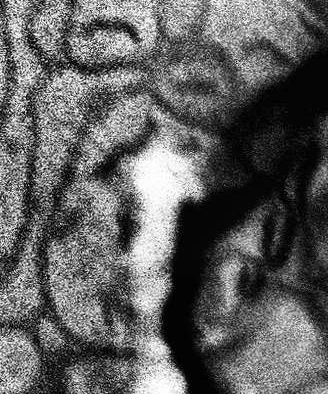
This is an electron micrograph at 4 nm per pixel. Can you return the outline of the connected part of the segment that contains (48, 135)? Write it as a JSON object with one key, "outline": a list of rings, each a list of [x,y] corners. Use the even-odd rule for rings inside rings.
{"outline":[[[64,62],[61,68],[45,71],[32,100],[32,157],[29,164],[28,191],[40,204],[51,196],[59,197],[72,167],[72,158],[80,133],[92,119],[105,98],[111,98],[137,87],[136,72],[131,63],[107,64],[104,68],[84,68]]]}

